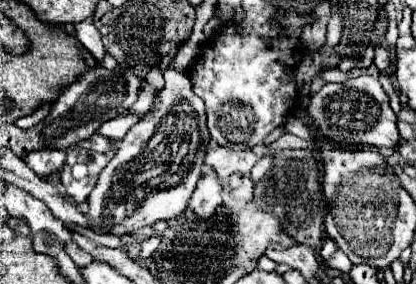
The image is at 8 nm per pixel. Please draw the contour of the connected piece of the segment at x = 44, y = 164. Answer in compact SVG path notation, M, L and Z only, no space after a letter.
M40 150L36 154L28 154L28 158L24 158L24 162L40 178L48 178L50 174L58 172L64 166L64 158L66 158L66 152L60 152L60 150L44 152L44 150Z

